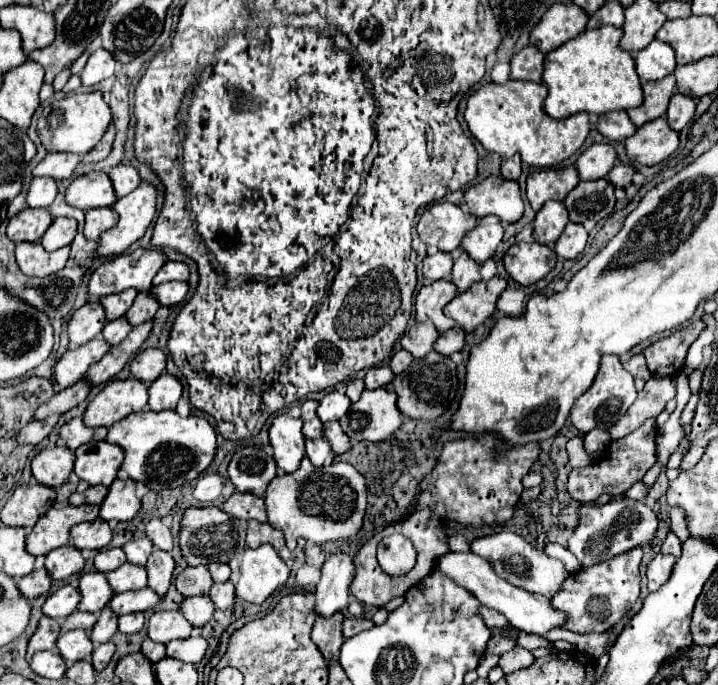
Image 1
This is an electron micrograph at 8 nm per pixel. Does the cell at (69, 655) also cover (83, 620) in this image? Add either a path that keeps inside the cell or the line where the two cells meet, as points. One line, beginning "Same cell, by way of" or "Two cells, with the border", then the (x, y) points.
Two cells, with the border (61, 633), (66, 633), (70, 630), (80, 629), (84, 630), (84, 632), (87, 632), (90, 635)

